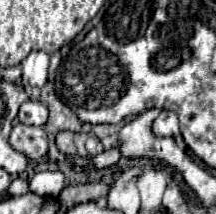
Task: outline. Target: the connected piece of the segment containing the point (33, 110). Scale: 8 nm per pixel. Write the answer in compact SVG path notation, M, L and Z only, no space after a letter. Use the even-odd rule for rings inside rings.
M25 101L19 107L19 121L25 125L45 125L47 107L39 101Z

